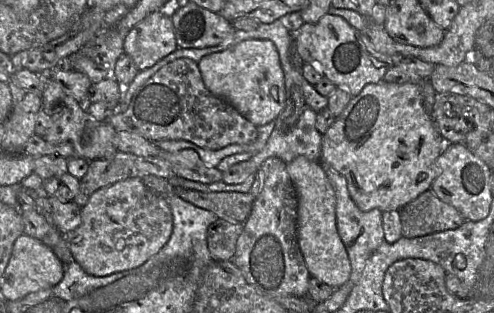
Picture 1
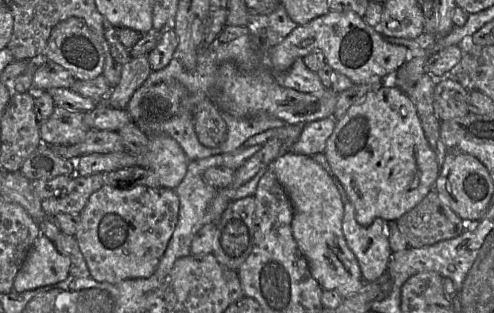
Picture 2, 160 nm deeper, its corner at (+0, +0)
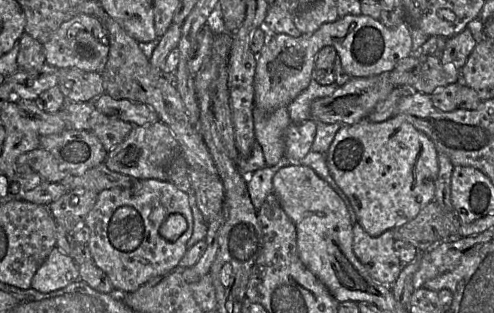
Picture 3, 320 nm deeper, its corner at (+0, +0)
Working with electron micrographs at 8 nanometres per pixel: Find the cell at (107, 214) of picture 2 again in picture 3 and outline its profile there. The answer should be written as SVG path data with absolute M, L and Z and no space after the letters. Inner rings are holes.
M136 180L128 188L111 188L98 193L84 220L89 230L87 247L93 263L108 277L117 294L134 292L155 277L179 268L193 233L193 214L187 193L168 181ZM172 214L185 217L188 228L175 242L161 237L162 223Z

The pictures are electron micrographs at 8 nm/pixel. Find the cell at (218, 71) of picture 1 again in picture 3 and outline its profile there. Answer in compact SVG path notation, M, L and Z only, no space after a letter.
M390 71L376 76L351 78L346 84L339 86L332 95L311 103L312 120L345 125L356 124L367 118L376 105L384 100L395 87L390 82Z

